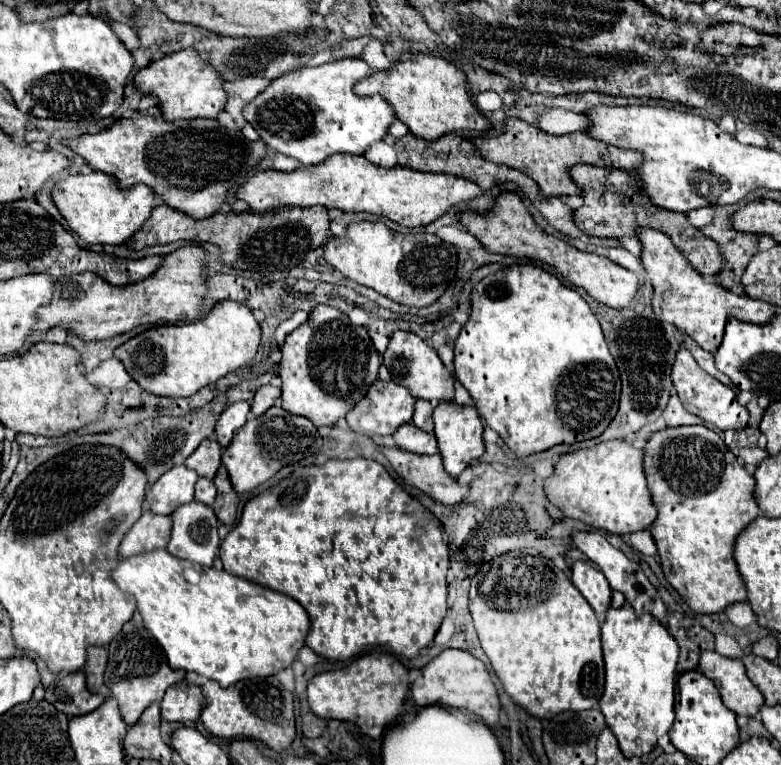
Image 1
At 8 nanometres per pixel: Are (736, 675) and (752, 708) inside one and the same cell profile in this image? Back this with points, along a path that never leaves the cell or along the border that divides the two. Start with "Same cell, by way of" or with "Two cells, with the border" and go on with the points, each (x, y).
Same cell, by way of (729, 681)

